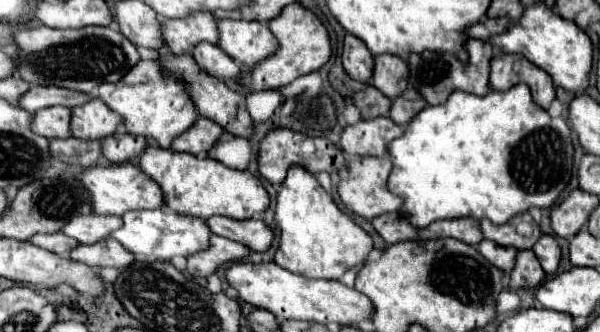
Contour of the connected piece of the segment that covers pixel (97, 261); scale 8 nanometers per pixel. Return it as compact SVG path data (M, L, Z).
M111 237L97 241L93 245L77 245L69 257L89 267L117 267L117 269L127 267L135 259L121 243L117 243Z

